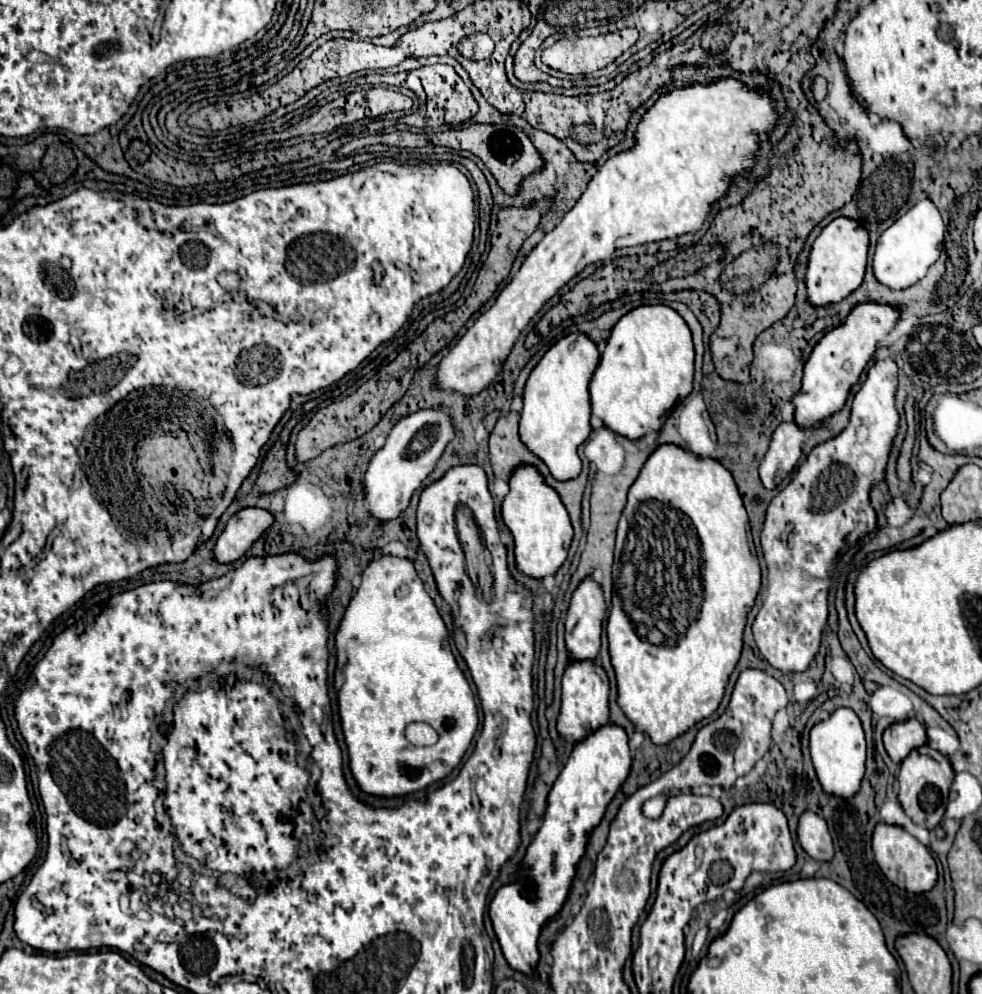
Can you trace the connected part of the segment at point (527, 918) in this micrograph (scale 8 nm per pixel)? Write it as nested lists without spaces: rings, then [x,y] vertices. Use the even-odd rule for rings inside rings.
[[[614,723],[602,725],[592,731],[588,737],[578,741],[574,751],[570,753],[562,773],[558,775],[548,795],[544,823],[526,851],[526,879],[498,889],[490,903],[490,919],[510,967],[522,973],[530,973],[536,967],[536,941],[540,929],[550,917],[554,917],[562,909],[568,897],[570,883],[574,879],[576,865],[584,855],[588,837],[592,829],[600,823],[606,805],[616,795],[618,787],[628,777],[630,765],[632,751],[628,745],[628,735],[622,727]]]

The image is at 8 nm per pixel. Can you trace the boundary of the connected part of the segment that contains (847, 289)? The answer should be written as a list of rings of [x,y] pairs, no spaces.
[[[836,217],[828,223],[822,233],[816,237],[810,253],[810,263],[806,271],[806,287],[808,301],[816,307],[826,303],[842,301],[854,289],[860,287],[866,271],[866,255],[868,255],[868,229],[850,217]]]

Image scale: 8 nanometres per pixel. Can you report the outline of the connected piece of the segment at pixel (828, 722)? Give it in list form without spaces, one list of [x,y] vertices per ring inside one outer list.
[[[838,707],[828,719],[816,723],[810,729],[810,755],[818,781],[826,793],[842,797],[854,795],[854,791],[860,787],[866,761],[866,741],[858,715],[848,707]]]

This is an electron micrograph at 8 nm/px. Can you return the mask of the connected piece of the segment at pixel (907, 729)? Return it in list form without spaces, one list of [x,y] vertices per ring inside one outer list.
[[[906,719],[884,731],[884,747],[894,763],[900,763],[912,749],[926,743],[926,729],[918,719]]]

